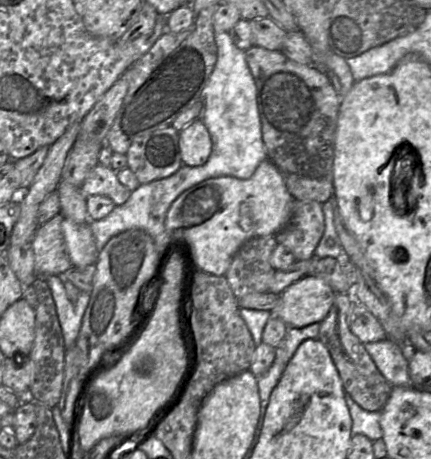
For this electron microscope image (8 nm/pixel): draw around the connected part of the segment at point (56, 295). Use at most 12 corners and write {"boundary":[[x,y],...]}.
{"boundary":[[44,276],[55,302],[64,346],[76,346],[90,293],[68,298],[63,279]]}

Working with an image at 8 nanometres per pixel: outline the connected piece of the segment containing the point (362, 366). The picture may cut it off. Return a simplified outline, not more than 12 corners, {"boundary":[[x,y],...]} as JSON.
{"boundary":[[352,293],[320,323],[347,394],[381,411],[392,386],[349,328]]}

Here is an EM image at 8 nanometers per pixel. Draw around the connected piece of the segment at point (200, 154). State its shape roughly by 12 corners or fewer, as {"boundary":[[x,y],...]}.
{"boundary":[[201,118],[178,132],[183,165],[201,166],[212,140]]}

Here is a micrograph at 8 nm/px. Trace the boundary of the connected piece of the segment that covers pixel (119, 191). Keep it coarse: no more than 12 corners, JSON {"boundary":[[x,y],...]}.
{"boundary":[[97,164],[80,190],[84,198],[104,195],[116,206],[131,191],[116,171]]}

